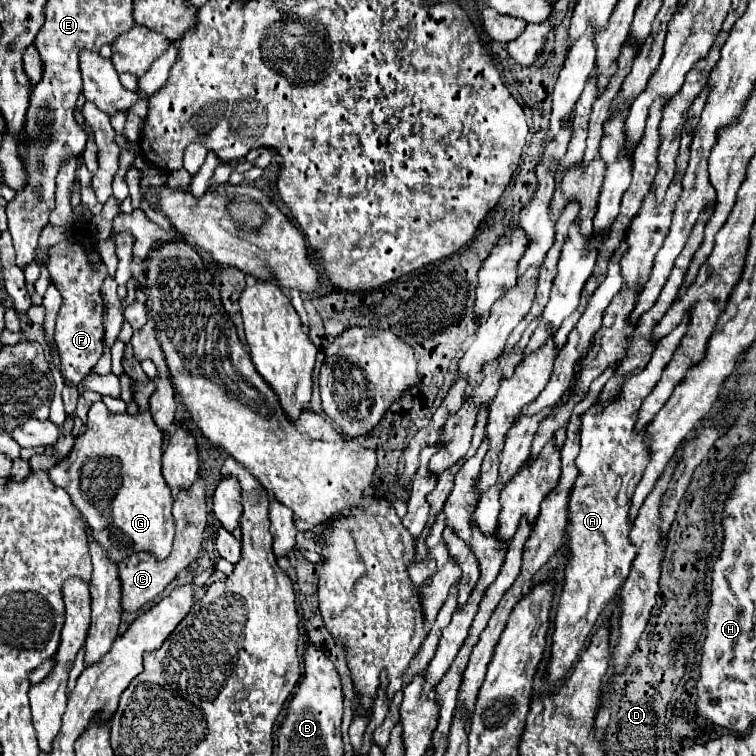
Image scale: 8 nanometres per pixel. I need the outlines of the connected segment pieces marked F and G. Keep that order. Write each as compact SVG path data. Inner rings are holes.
M72 240L74 244L56 244L48 252L48 270L52 284L58 288L62 296L62 308L56 318L56 334L54 340L58 344L60 352L60 372L68 386L78 386L86 374L96 366L98 358L104 352L104 326L102 326L102 314L104 314L104 302L102 302L102 282L106 278L106 266L102 270L92 270L88 256L84 252L84 246L78 244L78 240Z
M102 402L88 412L88 430L82 434L66 460L50 468L50 480L64 488L74 506L88 520L94 538L108 550L114 562L134 554L152 552L166 558L174 540L172 490L160 472L164 432L156 426L150 410L138 414L112 414Z

